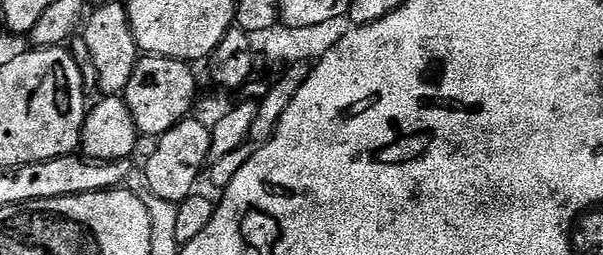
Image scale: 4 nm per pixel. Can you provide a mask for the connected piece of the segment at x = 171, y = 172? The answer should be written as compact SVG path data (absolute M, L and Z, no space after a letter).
M195 117L182 119L168 133L157 136L154 152L146 163L146 183L152 194L162 203L177 203L185 201L195 194L198 178L203 178L204 168L210 157L211 128L206 127Z

